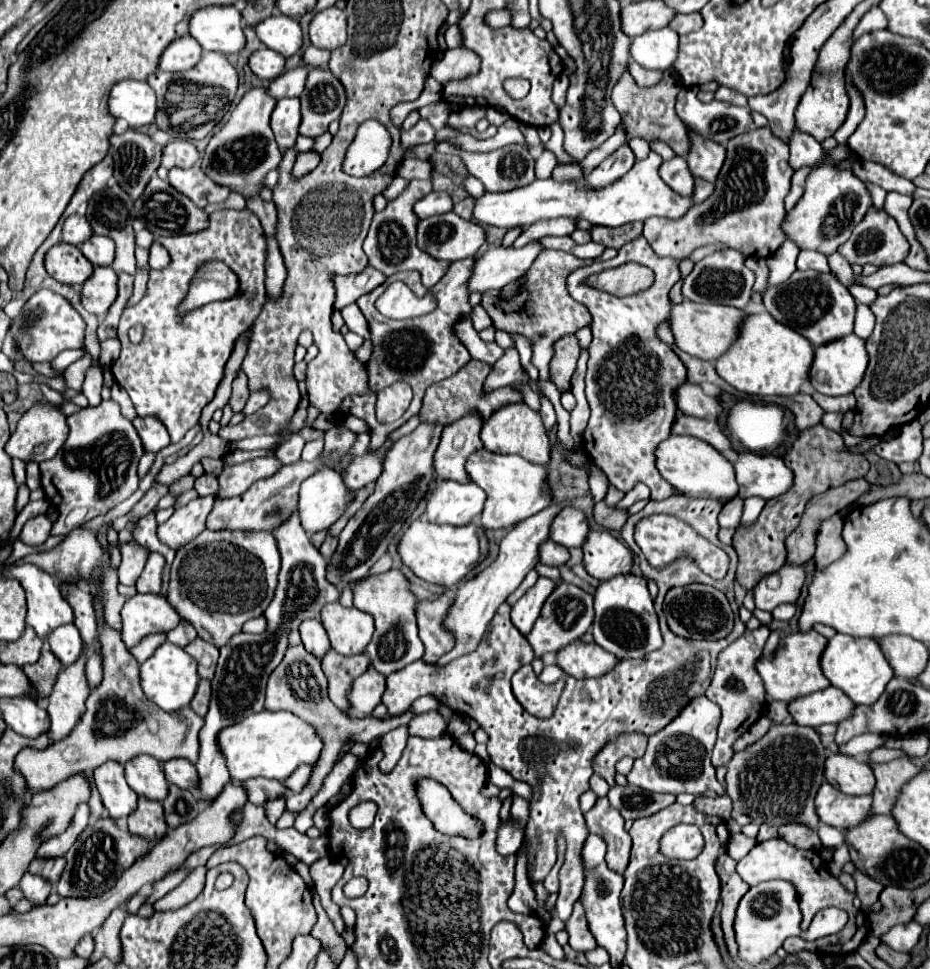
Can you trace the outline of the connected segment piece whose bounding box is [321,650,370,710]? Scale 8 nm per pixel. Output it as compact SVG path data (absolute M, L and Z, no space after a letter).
M329 650L321 662L323 662L323 672L329 680L329 698L337 708L345 710L345 706L349 706L345 700L349 684L368 669L370 662L365 654L341 656L335 650Z

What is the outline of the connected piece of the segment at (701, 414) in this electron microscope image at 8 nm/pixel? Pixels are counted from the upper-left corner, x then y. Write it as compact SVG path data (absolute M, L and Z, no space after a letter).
M683 382L677 390L675 390L675 402L677 402L677 408L683 412L683 414L689 414L689 416L697 416L697 418L717 418L721 414L721 406L715 398L707 396L701 386L697 384L689 384L689 382Z

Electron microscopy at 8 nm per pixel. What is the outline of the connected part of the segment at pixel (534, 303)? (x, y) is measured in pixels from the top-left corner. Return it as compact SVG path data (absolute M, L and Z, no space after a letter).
M545 250L533 262L533 266L525 272L523 284L519 284L517 292L511 298L503 298L499 290L489 290L489 292L481 294L483 296L481 306L487 310L487 314L493 320L493 326L497 330L515 332L515 334L521 334L531 340L531 348L533 348L531 364L539 370L541 380L551 380L549 362L553 358L553 344L559 338L563 338L567 334L575 334L577 330L591 324L589 310L585 306L581 306L579 302L575 302L565 292L565 276L569 276L569 272L573 272L573 268L579 268L585 264L587 264L587 260L579 260L579 258L571 256L569 252Z

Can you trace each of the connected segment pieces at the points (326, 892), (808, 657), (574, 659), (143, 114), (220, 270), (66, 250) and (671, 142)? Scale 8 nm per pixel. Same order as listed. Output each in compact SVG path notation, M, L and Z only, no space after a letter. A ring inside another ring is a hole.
M321 858L317 864L311 866L311 878L313 878L315 892L319 894L321 904L325 908L325 912L329 914L331 922L335 924L337 934L343 934L345 922L341 918L339 906L331 900L331 890L339 882L341 876L343 876L343 864L337 862L337 860L333 860L333 858Z
M815 630L791 632L791 634L783 636L783 640L779 642L779 646L777 646L777 650L773 654L769 654L765 658L761 656L755 662L755 670L763 678L767 696L773 698L773 700L791 702L791 700L801 698L805 694L825 690L829 686L829 680L825 680L825 676L821 672L821 666L819 666L821 652L825 650L825 644L827 644L827 638L823 638Z
M573 642L557 652L557 666L573 676L573 678L591 678L591 676L603 676L617 664L615 656L609 656L601 646Z
M121 80L109 94L109 114L119 120L127 120L129 128L143 128L153 124L157 98L147 82Z
M211 260L195 272L189 284L189 292L177 310L191 312L209 302L231 298L235 292L239 292L237 276L223 262Z
M59 242L45 254L45 270L61 284L81 286L93 274L93 264L77 246Z
M665 70L663 78L659 84L651 86L651 88L641 88L637 86L637 82L629 76L629 72L625 72L617 86L613 88L613 104L617 106L617 112L627 118L629 116L629 124L643 124L643 126L623 126L627 140L625 144L629 144L631 138L643 138L647 142L651 140L661 140L665 142L675 154L685 156L685 150L689 150L689 138L687 138L687 130L683 128L679 116L675 114L675 96L679 92L679 84L677 78L673 76L673 70ZM633 106L633 108L629 108Z

